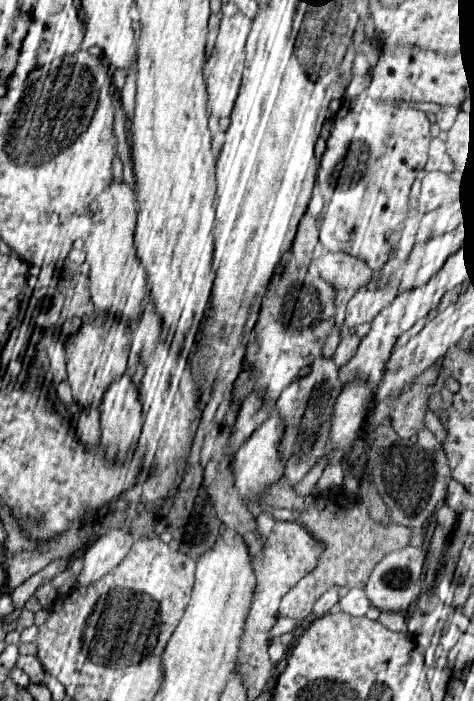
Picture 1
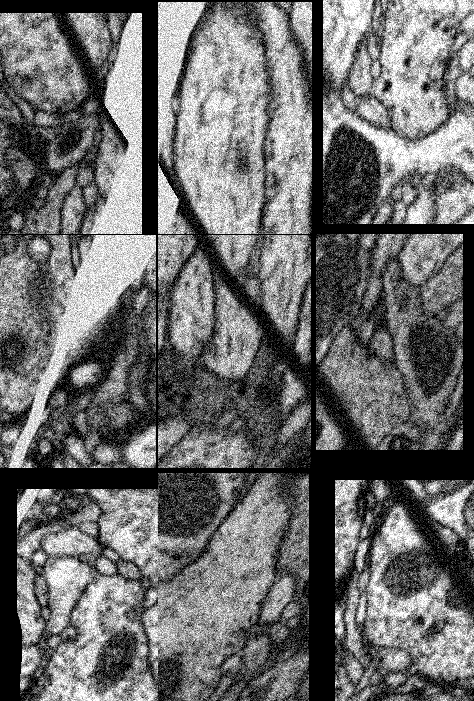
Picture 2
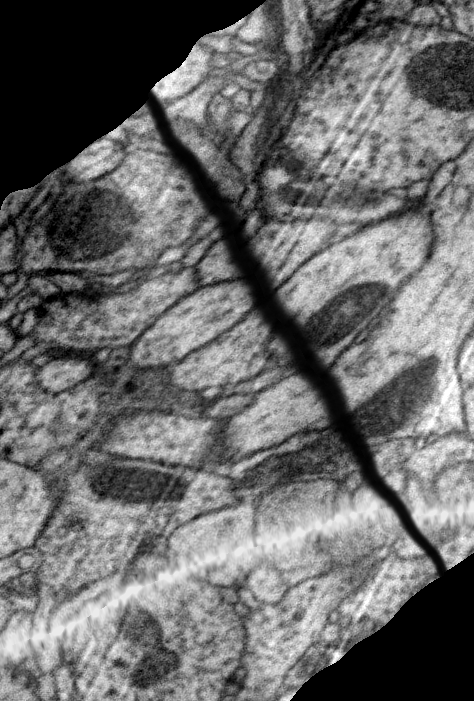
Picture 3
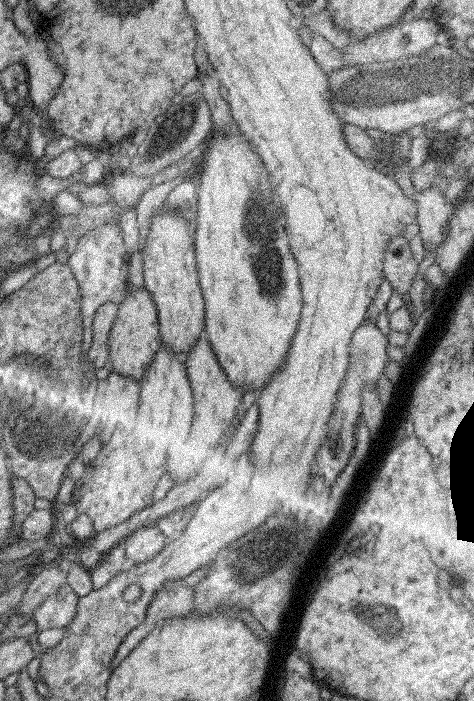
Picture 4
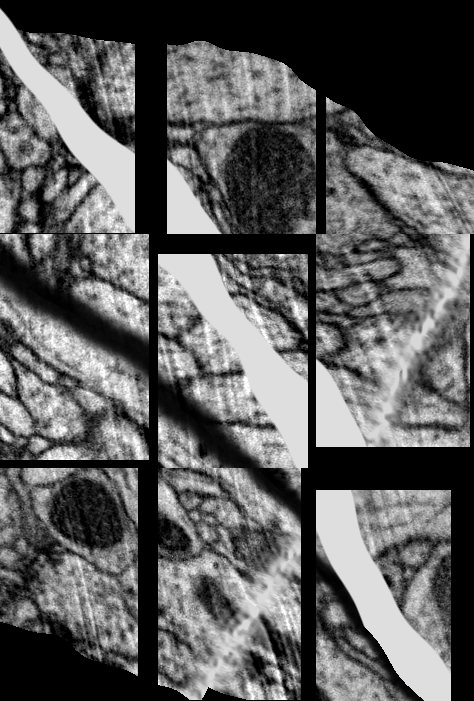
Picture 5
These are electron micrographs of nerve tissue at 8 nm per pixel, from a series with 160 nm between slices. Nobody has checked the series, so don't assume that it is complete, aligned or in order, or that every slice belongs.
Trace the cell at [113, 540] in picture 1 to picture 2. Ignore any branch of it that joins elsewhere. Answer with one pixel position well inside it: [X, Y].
[146, 450]

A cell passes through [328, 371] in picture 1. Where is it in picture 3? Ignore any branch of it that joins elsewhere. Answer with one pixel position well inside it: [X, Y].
[334, 454]

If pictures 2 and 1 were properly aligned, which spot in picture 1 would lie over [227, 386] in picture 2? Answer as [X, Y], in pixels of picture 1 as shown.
[151, 519]

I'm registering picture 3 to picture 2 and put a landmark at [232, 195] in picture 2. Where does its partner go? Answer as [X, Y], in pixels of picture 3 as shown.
[318, 324]

